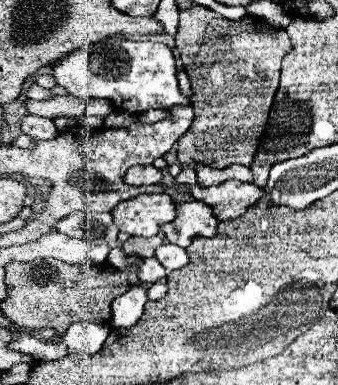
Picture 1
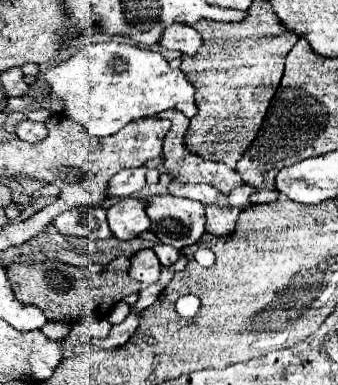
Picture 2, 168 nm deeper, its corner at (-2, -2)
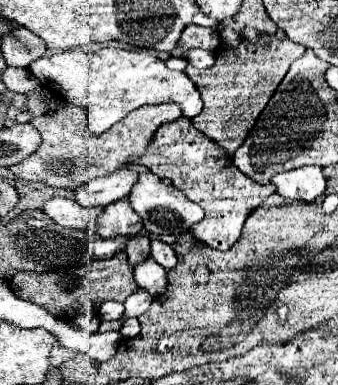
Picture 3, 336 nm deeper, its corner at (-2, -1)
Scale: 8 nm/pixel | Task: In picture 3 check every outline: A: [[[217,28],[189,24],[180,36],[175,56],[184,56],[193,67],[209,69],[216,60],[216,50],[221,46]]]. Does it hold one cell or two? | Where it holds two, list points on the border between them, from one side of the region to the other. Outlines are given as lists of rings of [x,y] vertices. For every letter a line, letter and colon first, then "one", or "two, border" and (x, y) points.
A: two, border (215, 51), (212, 48), (203, 49), (195, 46), (189, 48), (184, 55)

